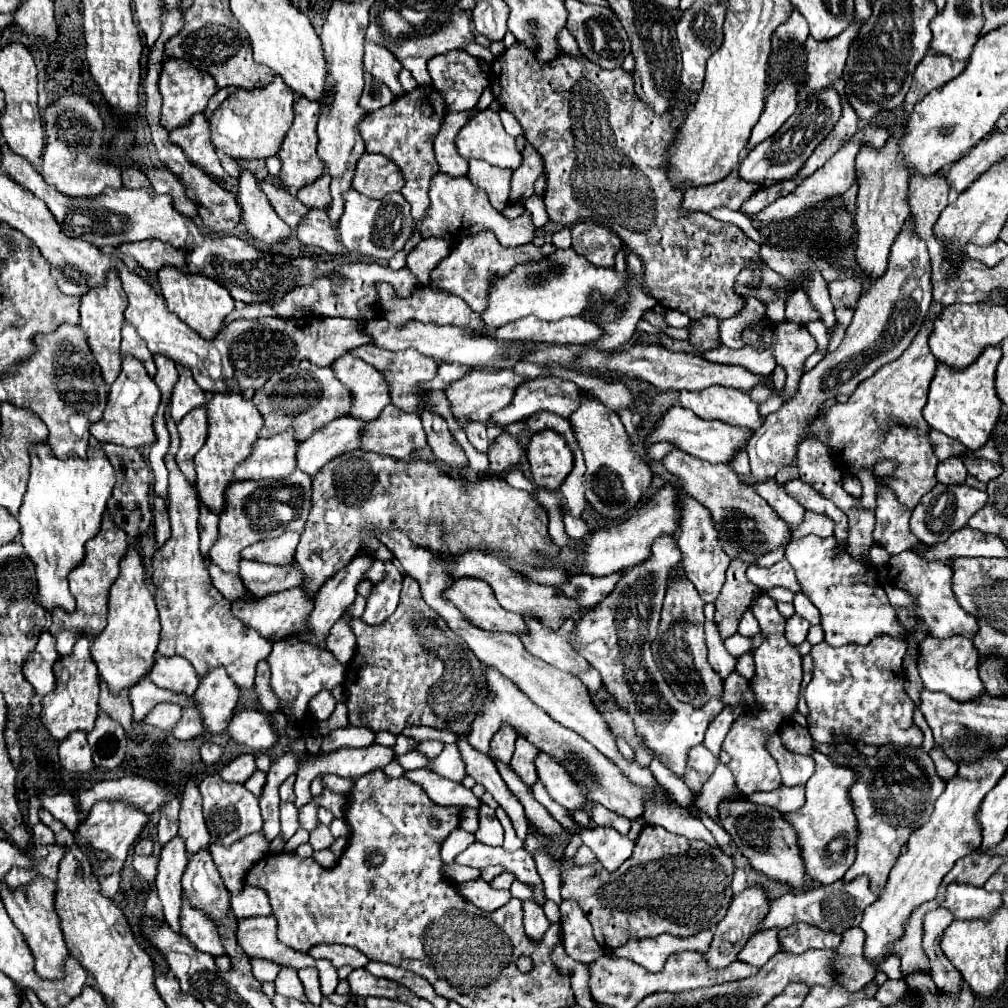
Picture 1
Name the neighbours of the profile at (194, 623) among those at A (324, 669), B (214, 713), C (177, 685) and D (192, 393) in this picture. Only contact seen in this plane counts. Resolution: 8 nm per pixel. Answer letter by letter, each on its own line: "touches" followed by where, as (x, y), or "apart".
A: touches (270, 651)
B: touches (227, 673)
C: touches (185, 659)
D: touches (170, 413)

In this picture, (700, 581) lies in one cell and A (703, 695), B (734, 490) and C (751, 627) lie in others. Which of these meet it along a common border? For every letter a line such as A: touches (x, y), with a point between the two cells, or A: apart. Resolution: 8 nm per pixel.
A: touches (692, 583)
B: touches (711, 519)
C: apart

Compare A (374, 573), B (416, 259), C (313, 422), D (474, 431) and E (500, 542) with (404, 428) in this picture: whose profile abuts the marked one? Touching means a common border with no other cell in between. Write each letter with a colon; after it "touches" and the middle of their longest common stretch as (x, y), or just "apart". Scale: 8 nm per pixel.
A: apart
B: apart
C: apart
D: apart
E: touches (387, 456)

